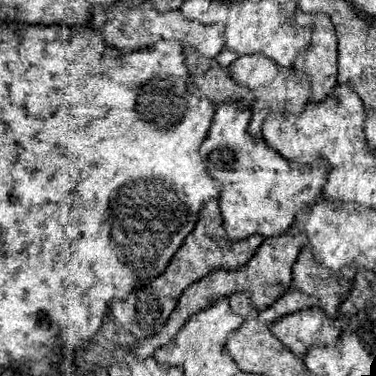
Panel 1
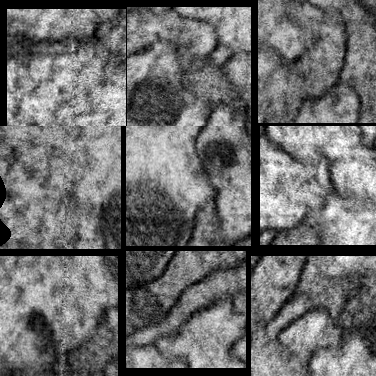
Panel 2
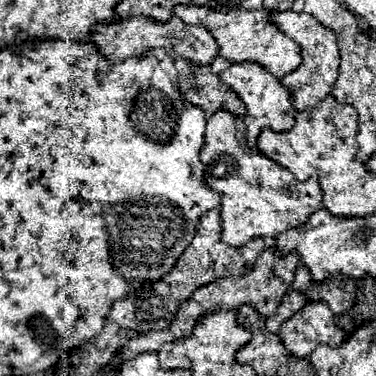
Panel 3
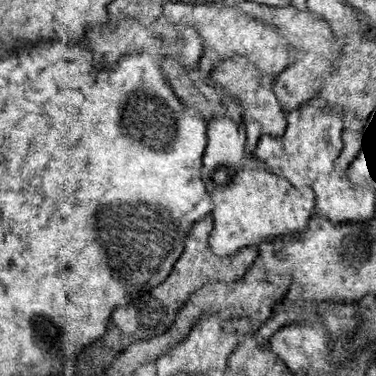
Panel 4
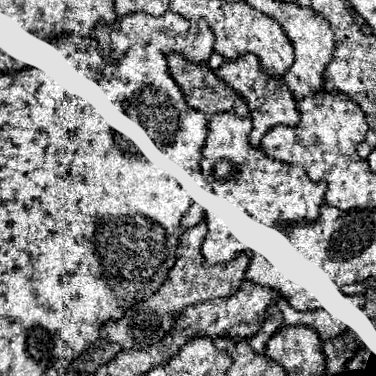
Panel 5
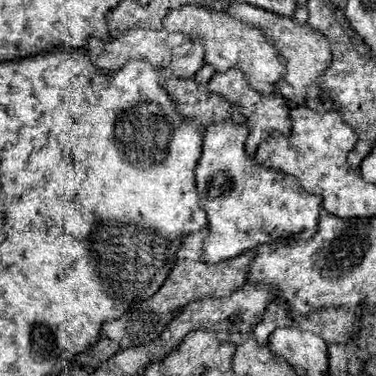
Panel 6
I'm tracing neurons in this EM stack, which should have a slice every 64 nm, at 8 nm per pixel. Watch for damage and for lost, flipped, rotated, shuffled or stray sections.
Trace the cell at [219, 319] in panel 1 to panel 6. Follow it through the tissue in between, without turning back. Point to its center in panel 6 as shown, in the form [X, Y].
[202, 369]

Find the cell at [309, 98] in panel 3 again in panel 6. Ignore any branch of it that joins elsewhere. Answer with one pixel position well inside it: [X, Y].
[304, 53]

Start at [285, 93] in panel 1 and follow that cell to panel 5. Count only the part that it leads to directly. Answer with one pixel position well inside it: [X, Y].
[272, 103]

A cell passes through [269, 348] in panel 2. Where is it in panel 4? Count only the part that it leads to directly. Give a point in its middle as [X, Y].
[265, 370]

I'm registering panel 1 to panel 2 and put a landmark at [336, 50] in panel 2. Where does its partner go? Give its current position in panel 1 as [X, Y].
[328, 54]

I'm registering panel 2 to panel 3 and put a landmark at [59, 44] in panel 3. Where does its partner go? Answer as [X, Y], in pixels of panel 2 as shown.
[64, 51]

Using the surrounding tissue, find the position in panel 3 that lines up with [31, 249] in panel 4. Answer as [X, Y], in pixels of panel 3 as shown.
[41, 246]

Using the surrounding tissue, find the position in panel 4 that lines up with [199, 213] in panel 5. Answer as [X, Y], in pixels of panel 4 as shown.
[205, 210]

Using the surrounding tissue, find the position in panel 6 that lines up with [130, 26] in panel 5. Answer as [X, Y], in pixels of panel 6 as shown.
[128, 39]

